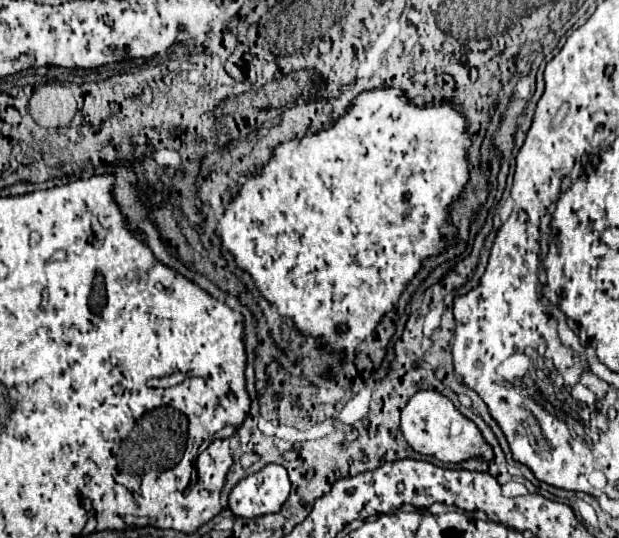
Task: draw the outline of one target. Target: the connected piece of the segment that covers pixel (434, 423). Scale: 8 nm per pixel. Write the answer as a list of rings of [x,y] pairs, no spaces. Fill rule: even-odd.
[[[420,390],[416,392],[406,408],[402,410],[402,434],[406,438],[406,442],[424,456],[434,456],[442,462],[462,462],[474,456],[480,456],[484,460],[492,460],[492,448],[484,442],[482,432],[476,428],[476,424],[472,420],[468,420],[466,416],[462,416],[454,404],[438,394],[438,392],[430,392],[430,390]]]

